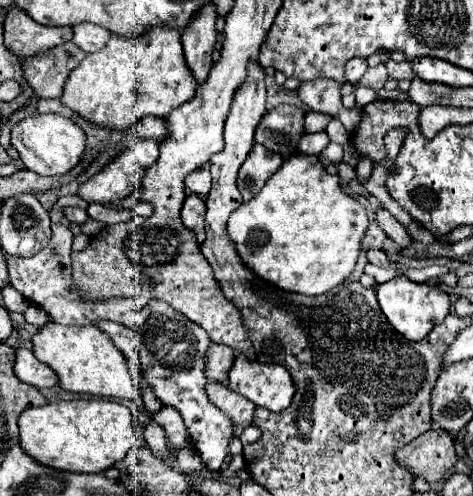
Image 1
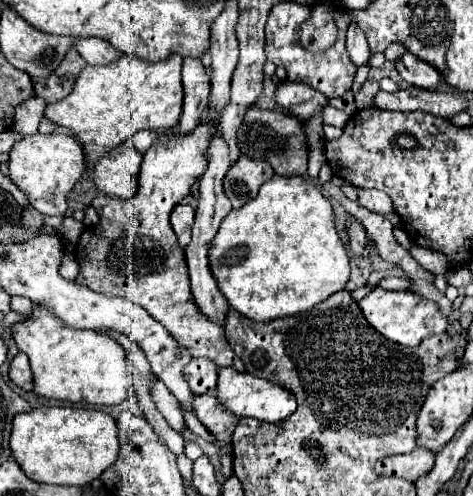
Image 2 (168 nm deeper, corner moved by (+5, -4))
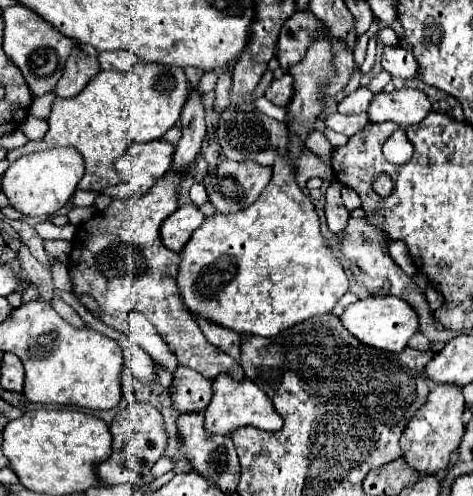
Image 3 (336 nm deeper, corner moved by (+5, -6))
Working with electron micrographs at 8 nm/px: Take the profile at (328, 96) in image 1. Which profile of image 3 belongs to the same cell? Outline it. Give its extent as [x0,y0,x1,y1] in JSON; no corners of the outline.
[265,74,295,106]

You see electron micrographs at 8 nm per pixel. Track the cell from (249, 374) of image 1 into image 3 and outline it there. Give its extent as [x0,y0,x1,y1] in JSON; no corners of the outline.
[205,374,283,436]

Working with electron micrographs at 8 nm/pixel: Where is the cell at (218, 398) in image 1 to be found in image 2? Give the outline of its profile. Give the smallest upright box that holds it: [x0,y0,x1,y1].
[193,396,237,478]

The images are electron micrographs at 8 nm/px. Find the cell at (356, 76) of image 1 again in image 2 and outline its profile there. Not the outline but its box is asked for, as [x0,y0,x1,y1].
[347,22,371,66]

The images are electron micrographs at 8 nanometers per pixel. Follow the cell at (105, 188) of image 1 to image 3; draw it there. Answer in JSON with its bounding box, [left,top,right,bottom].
[115,140,173,194]

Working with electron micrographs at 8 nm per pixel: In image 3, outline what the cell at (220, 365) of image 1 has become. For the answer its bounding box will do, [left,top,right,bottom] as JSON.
[173,366,213,412]

